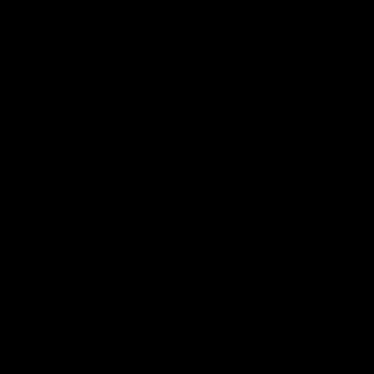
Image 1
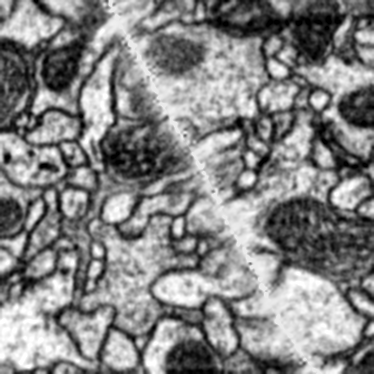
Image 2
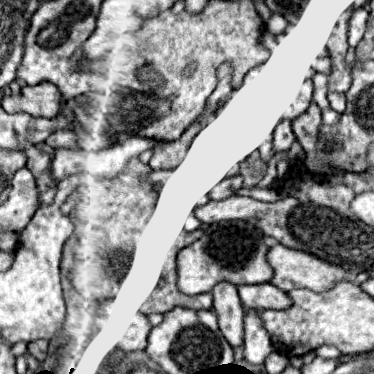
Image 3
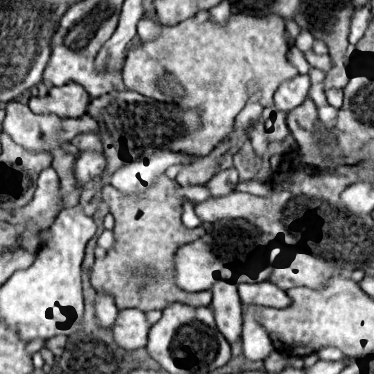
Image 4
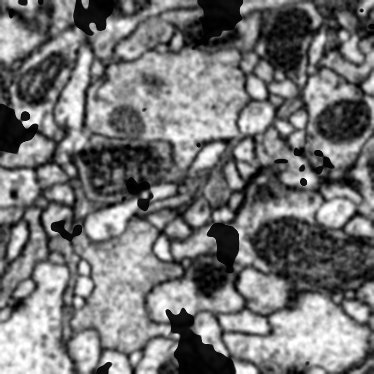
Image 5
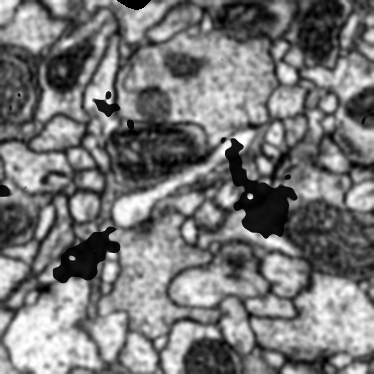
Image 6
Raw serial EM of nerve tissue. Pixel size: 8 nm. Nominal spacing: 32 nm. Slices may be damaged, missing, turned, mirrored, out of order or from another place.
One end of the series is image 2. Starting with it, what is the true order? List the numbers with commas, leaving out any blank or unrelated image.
2, 6, 5, 4, 3

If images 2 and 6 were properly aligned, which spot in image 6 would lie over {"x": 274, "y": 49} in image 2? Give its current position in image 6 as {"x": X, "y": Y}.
{"x": 283, "y": 54}

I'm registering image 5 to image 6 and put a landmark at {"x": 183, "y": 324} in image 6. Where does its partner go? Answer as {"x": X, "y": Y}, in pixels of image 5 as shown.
{"x": 156, "y": 340}

